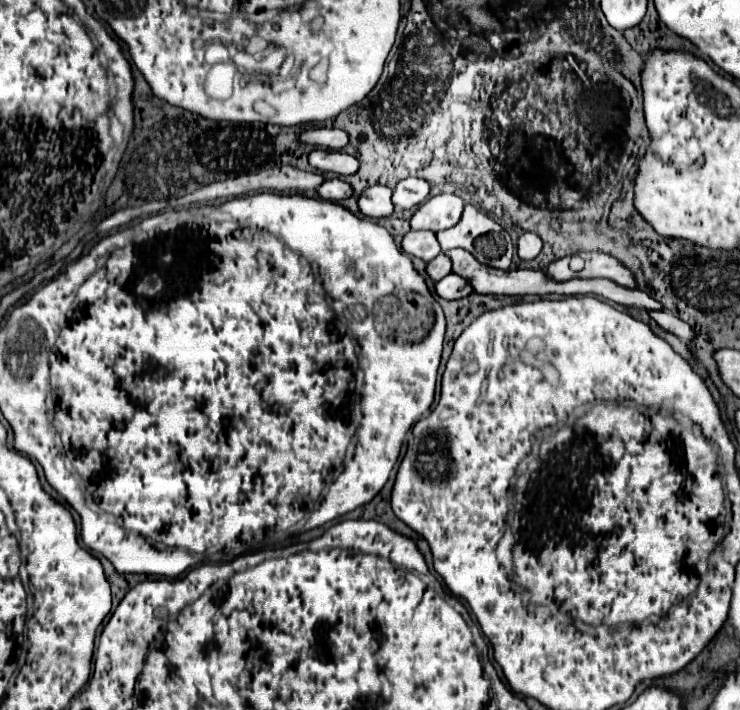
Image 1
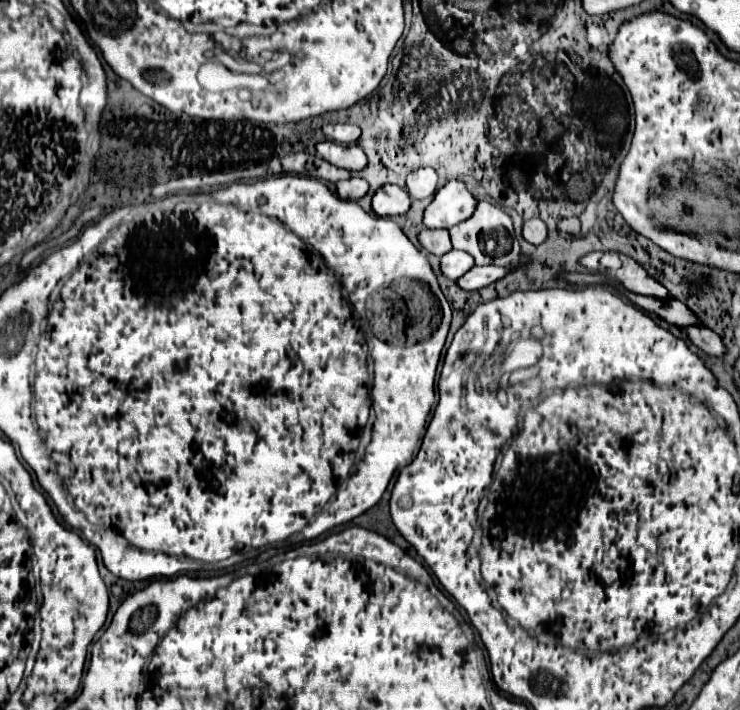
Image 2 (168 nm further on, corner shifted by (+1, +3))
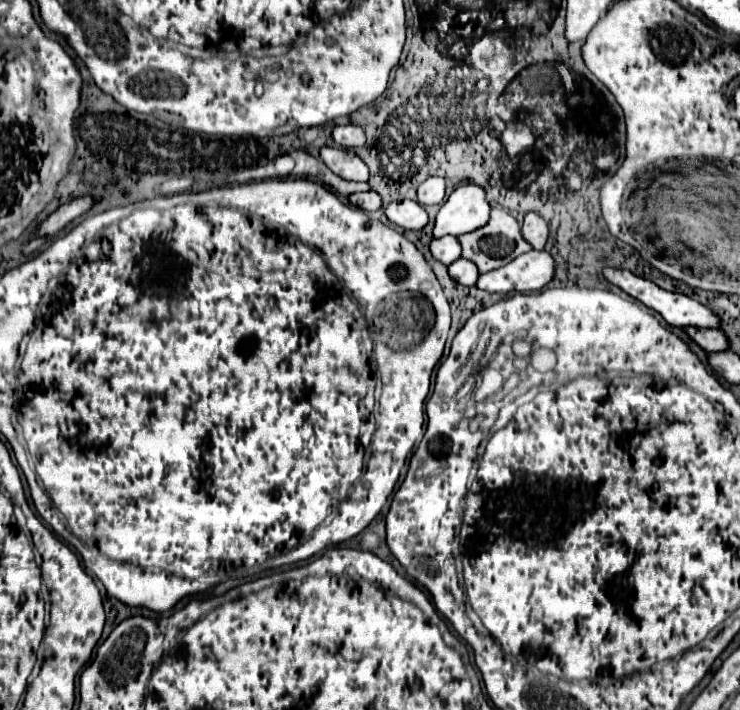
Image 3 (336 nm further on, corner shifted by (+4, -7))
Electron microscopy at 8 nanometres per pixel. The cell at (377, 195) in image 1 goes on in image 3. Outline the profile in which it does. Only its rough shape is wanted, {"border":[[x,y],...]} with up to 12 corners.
{"border":[[416,201],[390,203],[386,215],[402,229],[424,229],[428,213]]}

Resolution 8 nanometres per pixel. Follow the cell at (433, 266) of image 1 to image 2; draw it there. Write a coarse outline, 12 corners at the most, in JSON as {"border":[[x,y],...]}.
{"border":[[451,249],[441,257],[441,273],[449,279],[465,275],[473,257]]}

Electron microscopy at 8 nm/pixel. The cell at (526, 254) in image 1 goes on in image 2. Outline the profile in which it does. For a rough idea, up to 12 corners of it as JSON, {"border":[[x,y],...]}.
{"border":[[541,219],[523,223],[523,237],[531,245],[541,245],[547,227]]}

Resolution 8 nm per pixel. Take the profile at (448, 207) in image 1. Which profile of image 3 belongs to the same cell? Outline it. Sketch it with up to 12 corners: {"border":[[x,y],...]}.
{"border":[[466,183],[440,207],[434,237],[464,235],[490,219],[486,191]]}

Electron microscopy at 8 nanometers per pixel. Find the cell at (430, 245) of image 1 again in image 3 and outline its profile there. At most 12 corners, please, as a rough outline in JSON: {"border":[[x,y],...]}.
{"border":[[440,237],[430,243],[434,259],[444,265],[462,255],[458,237]]}

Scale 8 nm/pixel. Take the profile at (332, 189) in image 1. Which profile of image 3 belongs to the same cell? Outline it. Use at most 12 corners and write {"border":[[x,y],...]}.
{"border":[[376,191],[354,193],[348,197],[354,207],[378,211],[382,207]]}

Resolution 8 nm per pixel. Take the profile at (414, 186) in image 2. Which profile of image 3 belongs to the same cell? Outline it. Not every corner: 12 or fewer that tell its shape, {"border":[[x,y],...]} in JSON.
{"border":[[430,177],[418,187],[420,205],[440,205],[446,181]]}

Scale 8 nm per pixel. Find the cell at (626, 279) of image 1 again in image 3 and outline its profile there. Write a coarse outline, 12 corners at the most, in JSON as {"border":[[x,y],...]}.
{"border":[[604,269],[612,285],[674,327],[718,329],[720,317],[682,293]]}

